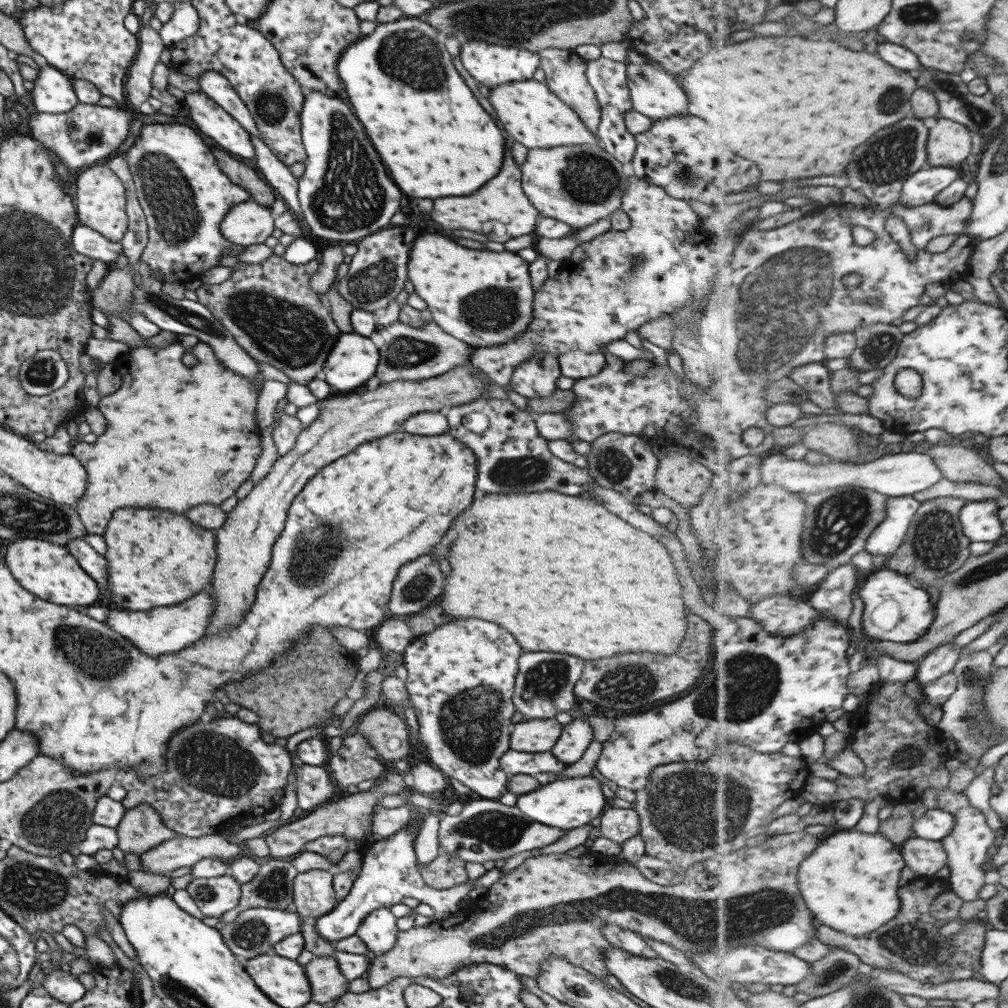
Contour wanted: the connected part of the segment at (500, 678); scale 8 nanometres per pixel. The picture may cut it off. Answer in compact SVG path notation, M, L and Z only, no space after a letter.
M454 620L426 635L420 635L411 641L402 654L402 663L408 673L405 685L417 716L420 743L426 747L429 762L447 778L455 778L468 786L474 797L498 800L509 779L509 775L502 770L500 759L509 750L514 725L512 716L517 711L513 692L522 648L514 636L510 636L510 632L494 622Z

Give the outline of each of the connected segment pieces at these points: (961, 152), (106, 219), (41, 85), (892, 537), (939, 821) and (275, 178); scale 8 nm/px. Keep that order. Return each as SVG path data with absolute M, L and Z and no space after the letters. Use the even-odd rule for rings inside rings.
M938 119L929 138L931 166L958 168L972 157L972 130L954 120Z
M95 165L79 171L76 179L76 196L78 196L78 224L93 228L112 242L120 242L128 230L126 215L126 193L119 176L109 167Z
M43 66L38 73L38 77L29 84L32 95L32 102L36 107L37 112L45 112L44 114L64 114L72 110L79 103L74 87L72 86L73 79L66 76L61 70L53 66Z
M914 495L890 497L888 518L868 540L866 551L871 554L882 554L887 560L900 553L910 534L914 517L918 516L923 503Z
M942 809L928 810L924 816L915 819L913 829L918 837L943 841L956 828L956 819L951 812Z
M249 133L251 143L255 148L256 166L260 168L264 180L274 189L278 198L282 198L288 210L292 211L297 219L304 225L303 214L297 195L299 179L297 179L288 166L282 164L269 146L256 135Z

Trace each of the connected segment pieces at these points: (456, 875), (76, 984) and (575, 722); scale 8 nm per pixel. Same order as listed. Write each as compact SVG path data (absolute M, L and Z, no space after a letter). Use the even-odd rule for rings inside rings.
M446 855L434 859L429 865L418 862L423 881L436 890L449 889L460 885L467 879L465 864L458 857Z
M58 967L58 970L48 969L49 974L44 978L42 987L50 997L60 1003L70 1006L78 1002L87 992L77 978L68 972L66 967Z
M586 716L573 718L563 725L562 734L551 751L558 760L571 765L582 758L593 739L593 726Z

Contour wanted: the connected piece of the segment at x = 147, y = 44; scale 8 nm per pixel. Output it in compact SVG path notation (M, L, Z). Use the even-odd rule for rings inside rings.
M141 24L138 39L139 50L125 79L126 102L128 108L134 111L148 100L150 90L152 90L150 83L152 70L160 62L160 56L165 49L159 32L152 30L149 24L146 26Z

